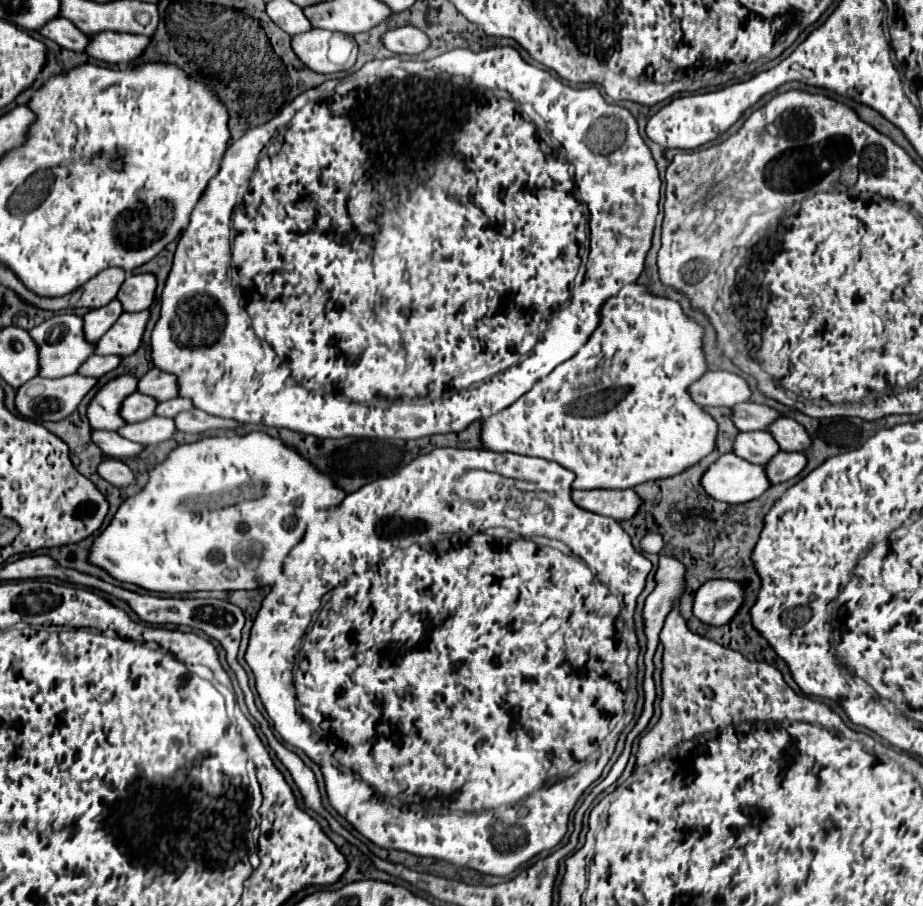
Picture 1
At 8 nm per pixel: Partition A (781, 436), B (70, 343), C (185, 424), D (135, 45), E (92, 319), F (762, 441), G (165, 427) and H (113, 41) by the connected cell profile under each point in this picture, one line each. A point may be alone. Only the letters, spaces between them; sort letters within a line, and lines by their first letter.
A
B
C
D H
E
F
G

